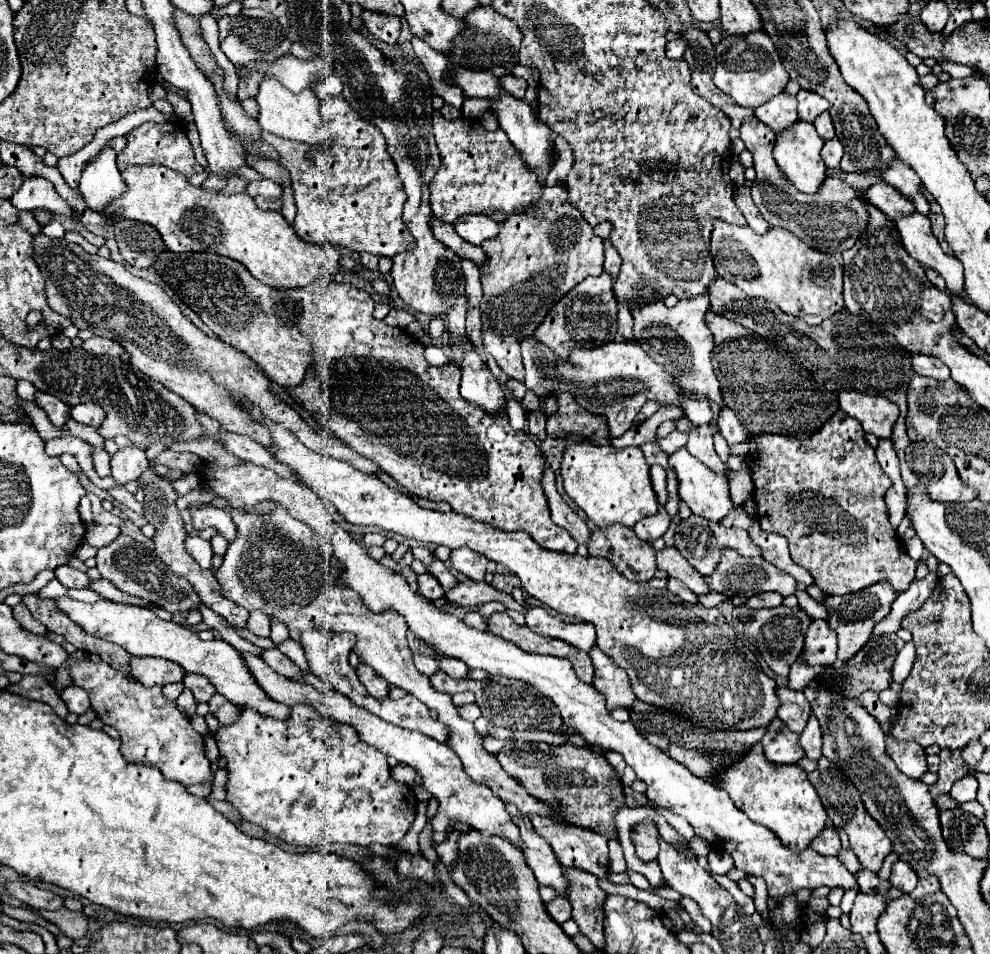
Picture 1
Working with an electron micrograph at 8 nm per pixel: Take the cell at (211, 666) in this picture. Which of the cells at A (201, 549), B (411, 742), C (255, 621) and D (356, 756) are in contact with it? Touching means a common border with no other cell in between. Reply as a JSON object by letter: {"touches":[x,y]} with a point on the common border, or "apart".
{"A":"apart","B":{"touches":[260,686]},"C":"apart","D":{"touches":[267,715]}}

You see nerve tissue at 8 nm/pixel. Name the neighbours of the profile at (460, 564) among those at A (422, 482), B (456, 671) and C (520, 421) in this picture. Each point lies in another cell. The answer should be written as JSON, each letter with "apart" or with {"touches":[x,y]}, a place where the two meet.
{"A":"apart","B":"apart","C":"apart"}

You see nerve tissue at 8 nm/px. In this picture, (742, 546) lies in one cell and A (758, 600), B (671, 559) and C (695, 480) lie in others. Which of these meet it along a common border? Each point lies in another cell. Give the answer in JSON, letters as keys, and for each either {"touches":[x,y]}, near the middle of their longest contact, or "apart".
{"A":"apart","B":{"touches":[688,562]},"C":{"touches":[705,519]}}

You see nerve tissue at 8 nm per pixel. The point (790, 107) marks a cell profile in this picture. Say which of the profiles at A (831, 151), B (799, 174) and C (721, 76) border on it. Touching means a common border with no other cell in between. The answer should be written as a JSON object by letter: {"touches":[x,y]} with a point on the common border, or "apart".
{"A":"apart","B":{"touches":[788,129]},"C":{"touches":[768,100]}}

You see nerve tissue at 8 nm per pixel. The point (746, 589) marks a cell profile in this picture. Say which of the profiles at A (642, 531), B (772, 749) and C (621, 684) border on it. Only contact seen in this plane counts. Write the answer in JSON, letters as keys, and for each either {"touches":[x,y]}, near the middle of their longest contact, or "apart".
{"A":"apart","B":"apart","C":"apart"}

